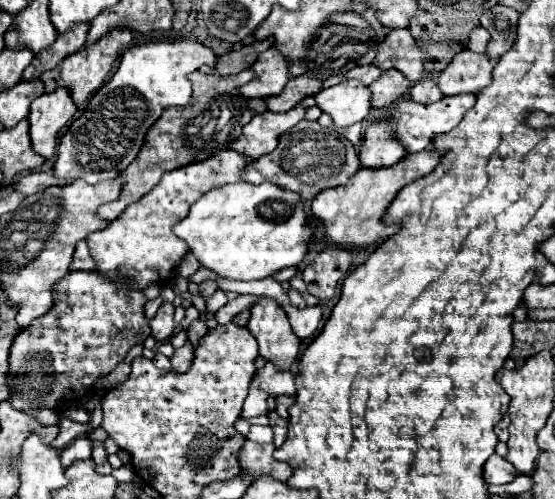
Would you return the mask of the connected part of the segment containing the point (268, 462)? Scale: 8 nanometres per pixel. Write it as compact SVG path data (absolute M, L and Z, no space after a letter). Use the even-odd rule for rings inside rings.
M247 440L245 446L239 452L239 460L241 460L241 474L243 476L251 476L253 480L259 476L273 476L275 480L287 482L287 478L293 474L291 466L285 462L277 462L273 458L273 444L259 444L259 442L251 442Z

